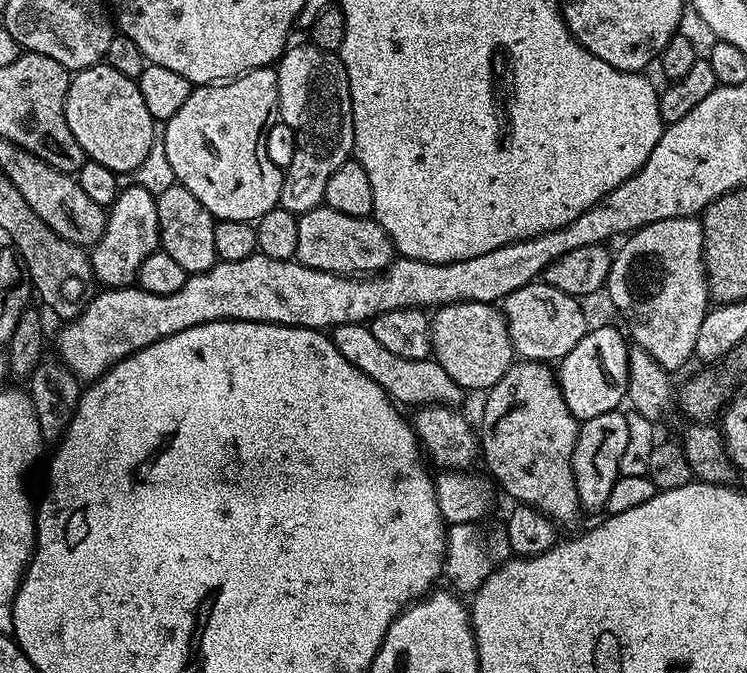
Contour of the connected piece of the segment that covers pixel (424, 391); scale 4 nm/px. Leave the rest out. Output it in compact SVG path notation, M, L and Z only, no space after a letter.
M367 323L340 324L337 328L331 329L330 335L334 346L338 346L338 354L342 354L342 358L346 358L346 362L358 366L358 370L362 370L362 374L374 378L374 382L378 382L378 386L382 386L382 390L386 395L392 397L397 405L427 406L429 404L447 404L456 406L459 405L459 400L466 396L465 389L460 388L458 382L454 382L454 378L450 378L450 374L446 374L446 370L442 370L442 366L434 358L427 360L398 358L398 354L393 354L391 350L386 350L386 346L379 344L378 338L374 338L372 329Z

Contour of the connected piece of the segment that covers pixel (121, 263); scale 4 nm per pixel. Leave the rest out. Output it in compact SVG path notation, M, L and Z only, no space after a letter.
M128 184L121 187L116 200L107 209L108 221L102 230L102 238L90 249L92 272L97 285L104 288L127 288L135 281L138 266L160 248L160 227L156 196L142 186Z

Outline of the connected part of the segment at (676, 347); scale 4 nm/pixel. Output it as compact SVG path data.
M695 216L666 218L662 222L642 226L624 242L620 249L615 249L606 293L612 299L613 306L624 315L630 336L632 331L631 339L639 347L645 348L658 366L670 374L676 374L688 359L691 361L695 357L698 329L702 327L702 318L706 318L710 307L708 276L704 272L703 223Z

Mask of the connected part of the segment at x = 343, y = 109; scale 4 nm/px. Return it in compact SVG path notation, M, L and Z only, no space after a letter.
M311 42L289 47L278 61L276 77L280 95L279 119L296 135L292 161L283 173L279 207L297 214L309 212L323 201L326 182L353 155L354 126L350 86L344 63L334 52L324 52Z

